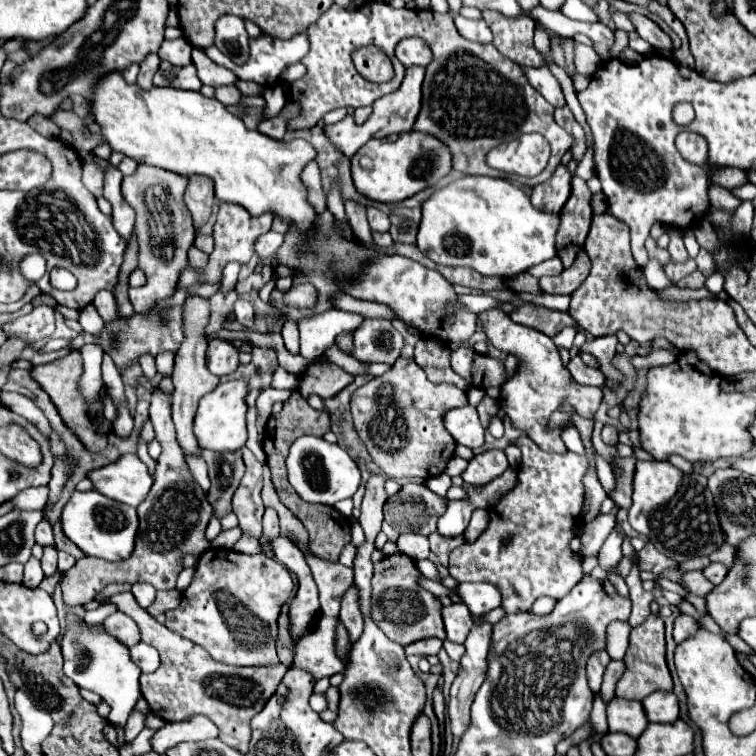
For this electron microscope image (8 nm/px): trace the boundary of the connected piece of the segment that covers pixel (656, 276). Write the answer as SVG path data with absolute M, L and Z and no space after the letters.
M650 259L650 263L642 269L642 273L644 273L644 277L646 277L646 283L648 283L652 289L664 289L664 287L670 287L670 285L672 285L672 283L664 277L664 271L662 271L660 263L654 261L654 259Z

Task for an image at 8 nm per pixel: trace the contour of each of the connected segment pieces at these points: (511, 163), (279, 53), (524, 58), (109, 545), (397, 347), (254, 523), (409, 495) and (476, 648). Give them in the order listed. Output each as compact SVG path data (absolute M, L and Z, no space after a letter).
M522 135L510 143L494 147L486 155L486 163L498 171L514 173L520 177L536 177L544 171L550 157L550 145L544 139L544 149L540 145L540 135Z
M262 33L260 37L250 39L250 57L248 57L248 63L244 63L244 65L236 65L228 55L219 54L219 50L215 45L206 49L205 53L216 64L232 69L232 71L238 75L238 79L242 79L242 81L254 81L254 83L260 83L262 87L272 87L272 85L278 83L282 71L284 71L286 67L290 67L292 63L300 63L302 57L304 57L308 51L310 51L308 33L294 35L294 37L288 39L288 41L272 39L270 35L264 35L264 33Z
M484 11L482 17L494 33L492 45L504 57L512 59L518 65L544 65L544 59L532 45L534 21L528 19L528 15L520 15L520 19L504 19L504 15L500 15L498 11Z
M94 489L84 491L84 493L76 491L62 511L64 535L76 547L80 547L84 555L90 555L90 557L102 557L108 561L126 559L134 549L136 529L138 529L138 515L134 507L108 499L106 495L100 495Z
M368 319L354 331L352 357L368 363L392 365L404 349L404 339L398 335L378 335L378 327L368 327Z
M244 447L242 449L246 473L232 497L234 515L238 517L238 525L242 533L248 533L256 539L262 537L262 515L264 515L264 503L260 499L262 491L262 463L254 457L254 453Z
M440 473L436 477L426 479L426 485L418 483L418 481L412 481L412 483L406 483L396 495L388 497L386 507L384 507L386 521L392 523L392 525L400 525L404 529L408 529L408 525L410 525L412 531L418 531L422 535L430 535L432 531L436 531L436 521L446 511L446 499L442 499L442 497L446 497L446 491L452 485L452 481L450 481L450 477L446 473Z
M480 623L470 629L470 635L464 643L466 653L460 659L460 671L450 687L450 701L448 701L448 713L450 713L454 737L464 735L464 731L468 729L470 705L488 669L486 655L490 647L490 635L492 635L492 625Z

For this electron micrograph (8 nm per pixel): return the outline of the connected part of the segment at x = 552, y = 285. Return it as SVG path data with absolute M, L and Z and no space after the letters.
M580 251L576 261L556 277L540 279L540 287L552 295L570 295L586 279L586 263L590 263L586 251Z

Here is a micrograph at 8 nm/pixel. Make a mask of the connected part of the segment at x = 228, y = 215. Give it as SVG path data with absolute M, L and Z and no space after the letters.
M220 203L220 211L214 223L214 251L208 259L208 265L202 273L194 273L194 269L188 265L182 273L180 273L180 283L176 289L182 287L190 287L190 285L218 285L222 279L222 269L236 261L236 263L248 263L252 253L254 253L254 241L260 233L266 233L272 225L272 215L260 215L260 217L250 217L246 209L242 209L240 205L228 205L228 203Z

